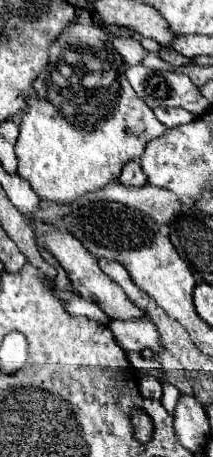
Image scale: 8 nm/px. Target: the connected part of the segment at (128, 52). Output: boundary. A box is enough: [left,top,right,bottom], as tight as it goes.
[114,38,148,64]

